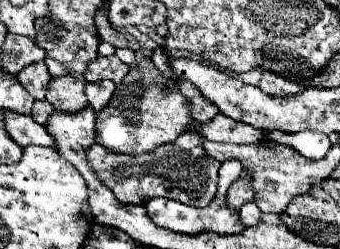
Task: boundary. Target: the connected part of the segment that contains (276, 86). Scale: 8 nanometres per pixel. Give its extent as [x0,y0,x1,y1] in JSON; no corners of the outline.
[260,72,302,96]

